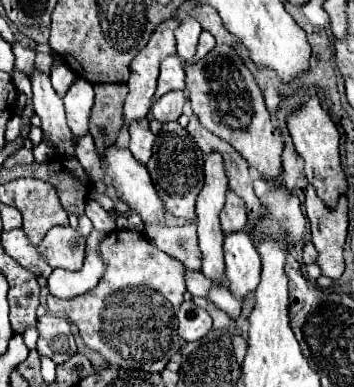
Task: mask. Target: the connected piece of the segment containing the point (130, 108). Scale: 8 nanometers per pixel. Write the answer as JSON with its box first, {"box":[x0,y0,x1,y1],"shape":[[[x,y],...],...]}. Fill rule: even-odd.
{"box":[125,19,179,121],"shape":[[[167,19],[163,21],[155,33],[151,35],[147,47],[139,51],[139,55],[131,61],[131,79],[129,79],[129,93],[125,99],[125,121],[143,119],[147,117],[151,105],[153,105],[153,93],[157,87],[159,77],[159,65],[165,57],[175,53],[175,27],[179,25],[179,19]]]}

